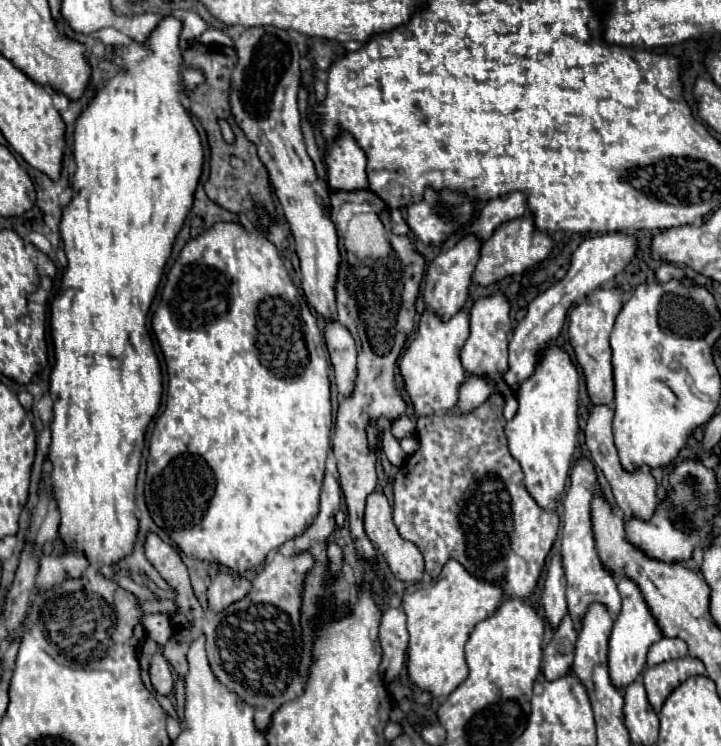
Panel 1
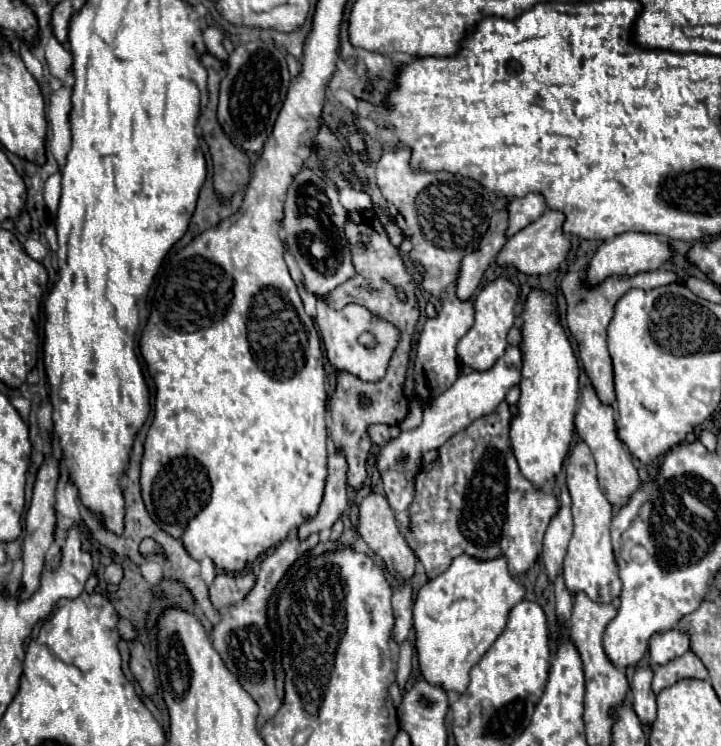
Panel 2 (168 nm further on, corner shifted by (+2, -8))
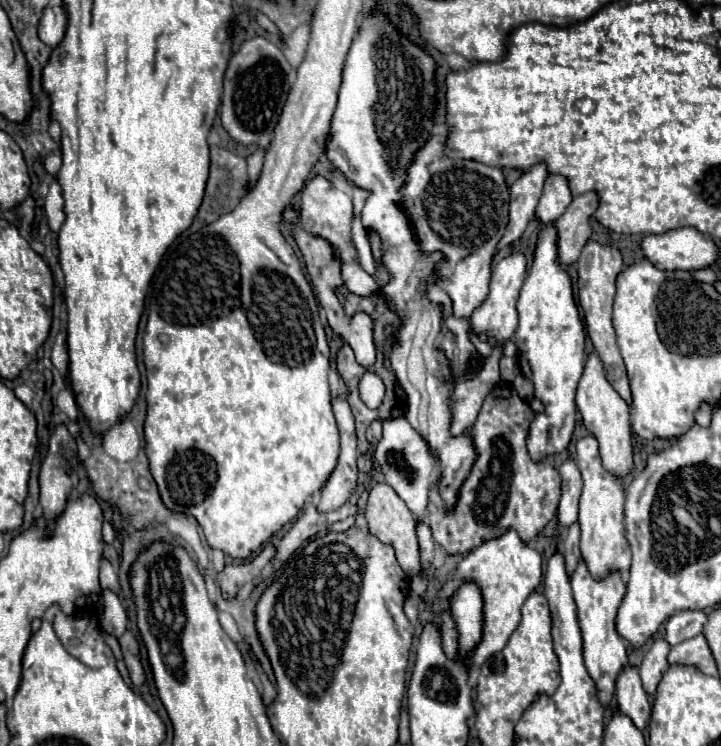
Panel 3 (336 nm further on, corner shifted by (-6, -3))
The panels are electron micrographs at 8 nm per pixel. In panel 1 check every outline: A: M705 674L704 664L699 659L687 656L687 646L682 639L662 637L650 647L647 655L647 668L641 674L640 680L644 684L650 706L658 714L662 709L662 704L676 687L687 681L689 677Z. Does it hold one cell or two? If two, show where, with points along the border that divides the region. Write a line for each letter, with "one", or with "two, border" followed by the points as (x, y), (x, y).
A: two, border (686, 656), (666, 660), (647, 668)

